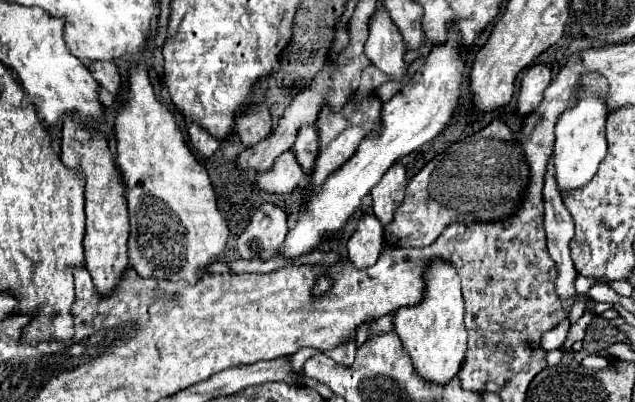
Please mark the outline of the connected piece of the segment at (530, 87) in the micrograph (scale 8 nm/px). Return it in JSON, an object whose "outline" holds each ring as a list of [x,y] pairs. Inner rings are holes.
{"outline":[[[544,63],[532,65],[526,69],[522,83],[520,83],[520,93],[518,93],[518,113],[520,117],[530,115],[542,101],[544,89],[550,85],[552,73]]]}

